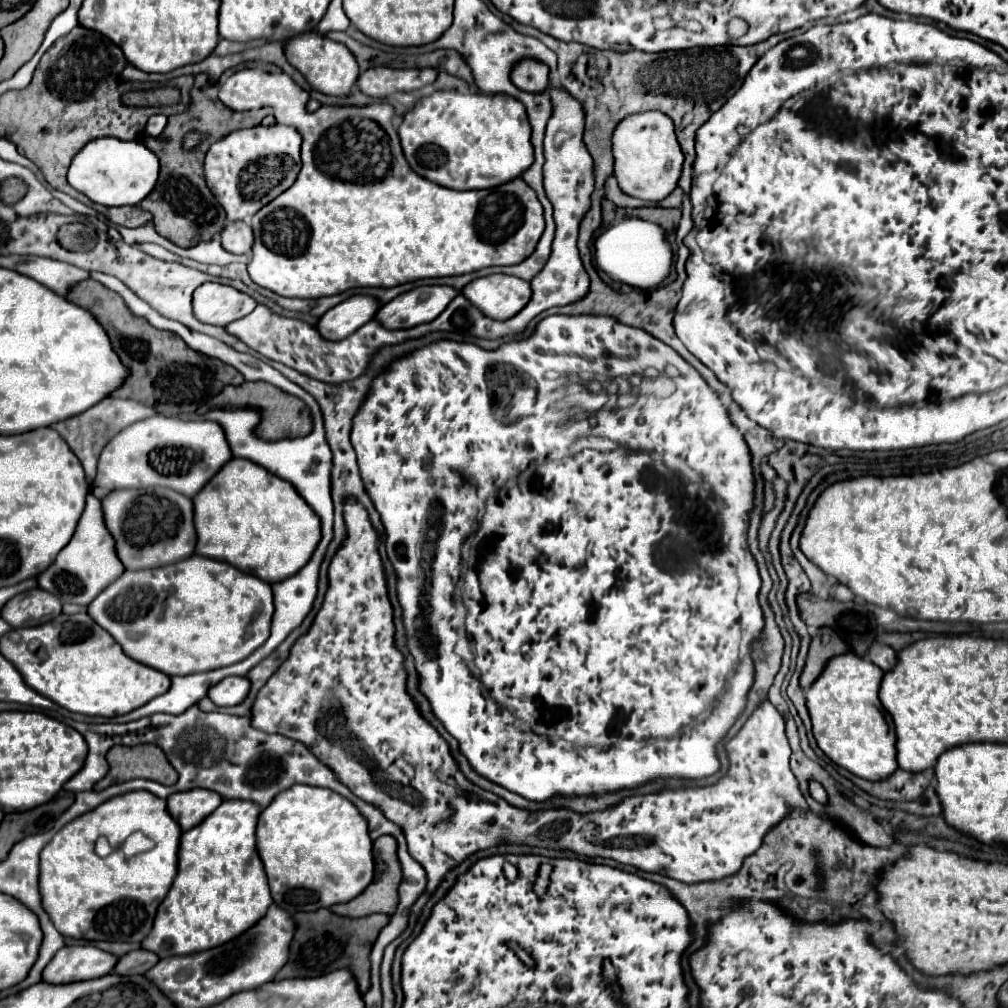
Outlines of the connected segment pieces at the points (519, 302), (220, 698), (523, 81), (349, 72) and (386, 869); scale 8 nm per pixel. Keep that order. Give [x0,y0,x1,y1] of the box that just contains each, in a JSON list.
[[462,274,530,320],[208,676,250,706],[512,60,548,94],[286,32,360,96],[330,836,402,918]]

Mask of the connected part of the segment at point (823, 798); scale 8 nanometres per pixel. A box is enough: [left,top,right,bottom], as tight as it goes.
[809,781,828,804]

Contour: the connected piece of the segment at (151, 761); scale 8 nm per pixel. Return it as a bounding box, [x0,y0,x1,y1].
[94,744,178,790]

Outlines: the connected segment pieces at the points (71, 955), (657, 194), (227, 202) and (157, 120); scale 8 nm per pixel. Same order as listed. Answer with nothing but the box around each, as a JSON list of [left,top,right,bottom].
[[42,944,116,984],[614,112,684,202],[204,126,300,222],[144,114,168,136]]

